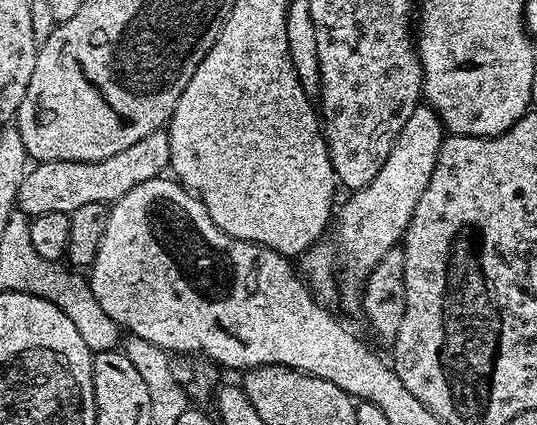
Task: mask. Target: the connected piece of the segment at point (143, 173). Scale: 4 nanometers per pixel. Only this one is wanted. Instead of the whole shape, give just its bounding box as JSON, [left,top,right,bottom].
[18,131,169,218]

